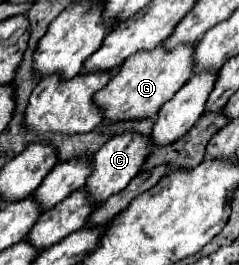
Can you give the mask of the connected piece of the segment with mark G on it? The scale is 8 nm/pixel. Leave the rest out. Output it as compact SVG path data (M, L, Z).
M158 44L152 50L132 54L112 76L112 80L94 96L94 102L104 112L104 120L116 122L126 118L146 118L158 114L160 106L172 98L172 94L192 76L192 44L178 44L168 50Z

